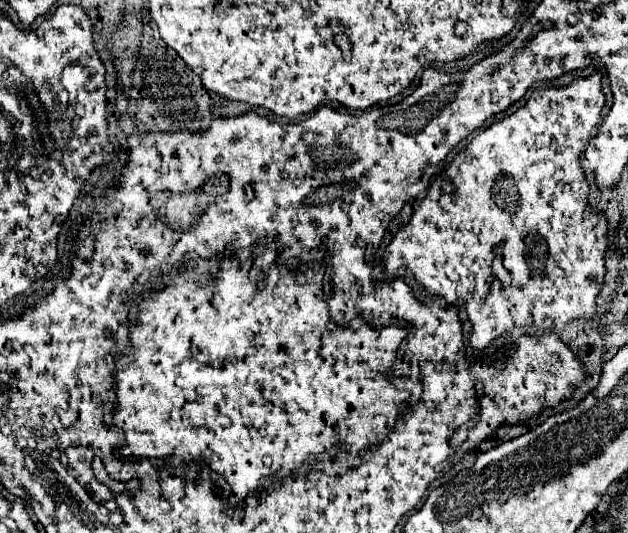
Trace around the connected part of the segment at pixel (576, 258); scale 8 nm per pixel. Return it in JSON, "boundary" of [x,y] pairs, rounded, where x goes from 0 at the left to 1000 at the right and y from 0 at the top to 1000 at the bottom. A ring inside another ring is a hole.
{"boundary":[[[947,135],[941,143],[932,146],[916,146],[912,154],[906,154],[903,161],[893,165],[852,165],[842,180],[842,188],[836,191],[836,199],[830,199],[823,210],[817,210],[814,218],[785,229],[779,240],[766,244],[731,289],[728,296],[705,319],[705,326],[686,345],[683,364],[667,379],[664,394],[658,398],[651,420],[645,428],[639,428],[623,458],[616,462],[613,477],[610,477],[610,510],[613,514],[632,514],[639,507],[651,510],[661,518],[661,525],[674,537],[677,555],[702,555],[712,570],[725,570],[725,567],[737,567],[744,593],[753,608],[753,627],[747,634],[747,645],[753,657],[772,657],[775,642],[807,627],[814,615],[830,615],[830,612],[852,612],[858,619],[877,619],[884,615],[887,600],[893,608],[906,604],[906,600],[941,600],[951,578],[951,555],[960,540],[963,529],[963,469],[967,469],[967,405],[957,394],[944,394],[938,386],[938,345],[932,334],[932,319],[925,311],[925,293],[935,281],[935,270],[944,255],[944,248],[951,244],[954,221],[957,221],[957,206],[963,199],[963,176],[957,173],[957,135]],[[791,462],[798,462],[798,488],[804,507],[814,510],[814,533],[811,537],[798,537],[795,525],[782,514],[782,492],[791,480]]]}

